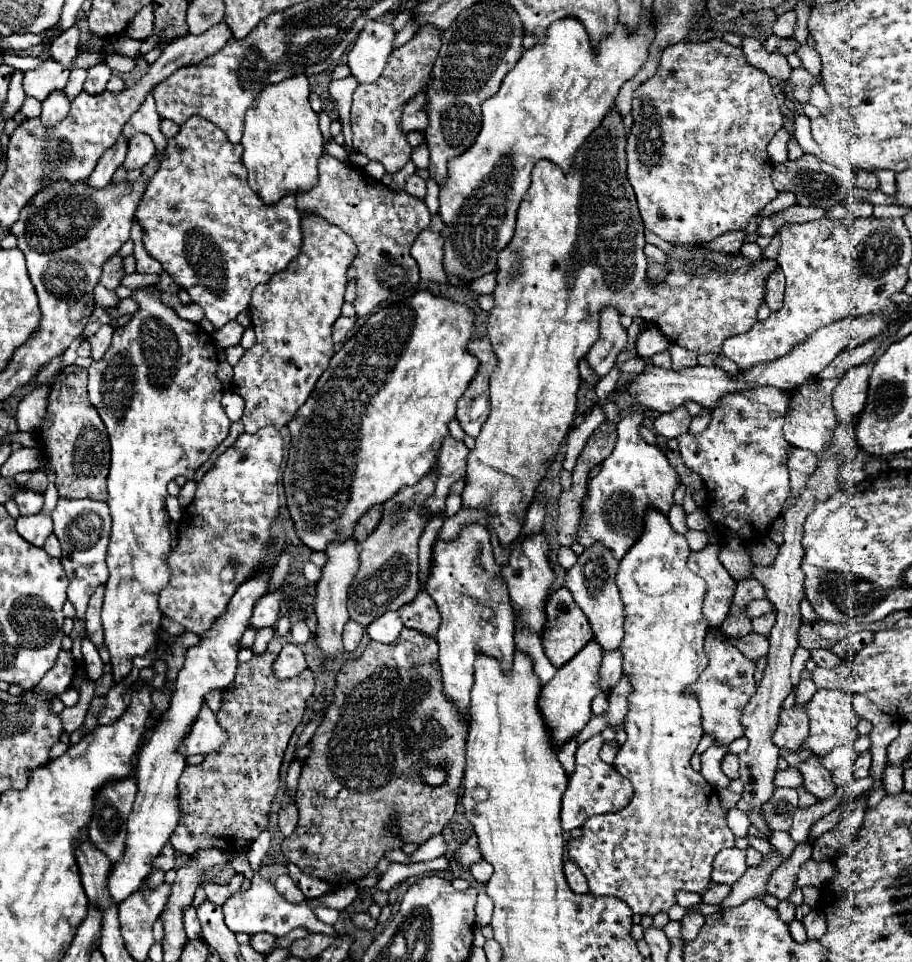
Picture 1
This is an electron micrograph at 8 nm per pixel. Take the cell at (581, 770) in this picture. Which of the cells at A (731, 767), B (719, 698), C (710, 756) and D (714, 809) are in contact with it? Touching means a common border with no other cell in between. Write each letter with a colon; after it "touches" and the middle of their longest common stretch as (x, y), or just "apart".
A: apart
B: apart
C: apart
D: touches (625, 804)

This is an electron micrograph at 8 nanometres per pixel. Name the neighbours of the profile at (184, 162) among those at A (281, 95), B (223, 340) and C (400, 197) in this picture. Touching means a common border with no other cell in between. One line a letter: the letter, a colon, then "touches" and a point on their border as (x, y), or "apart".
A: touches (252, 188)
B: touches (225, 324)
C: touches (296, 203)

